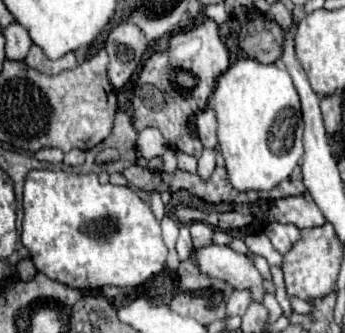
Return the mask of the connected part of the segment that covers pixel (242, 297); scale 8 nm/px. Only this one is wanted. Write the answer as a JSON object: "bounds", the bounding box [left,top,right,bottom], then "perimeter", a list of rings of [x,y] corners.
{"bounds":[228,290,252,316],"perimeter":[[[234,290],[234,294],[228,300],[228,316],[242,316],[252,302],[250,290]]]}

